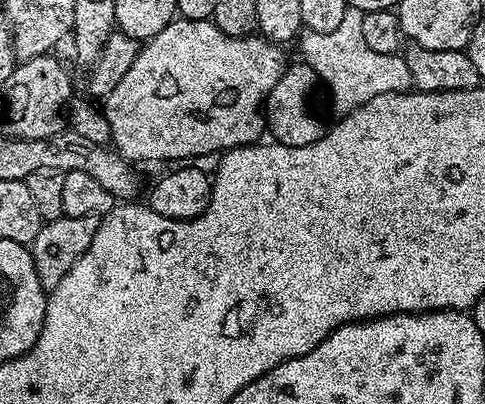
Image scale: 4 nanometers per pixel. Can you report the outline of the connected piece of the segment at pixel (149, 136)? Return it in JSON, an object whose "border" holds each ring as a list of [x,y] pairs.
{"border":[[[177,17],[169,26],[162,28],[162,32],[158,32],[158,36],[147,39],[141,45],[134,64],[130,64],[130,69],[126,71],[126,76],[122,76],[121,82],[114,87],[114,92],[110,92],[107,98],[103,99],[102,111],[110,124],[111,145],[117,154],[121,154],[123,158],[127,158],[133,164],[139,164],[140,161],[176,164],[181,160],[194,160],[199,154],[227,152],[236,146],[250,146],[259,143],[266,134],[266,119],[262,113],[264,99],[268,97],[270,88],[274,88],[274,84],[278,84],[286,65],[286,59],[280,50],[283,49],[277,43],[270,42],[263,36],[231,38],[210,20],[190,20]]]}

